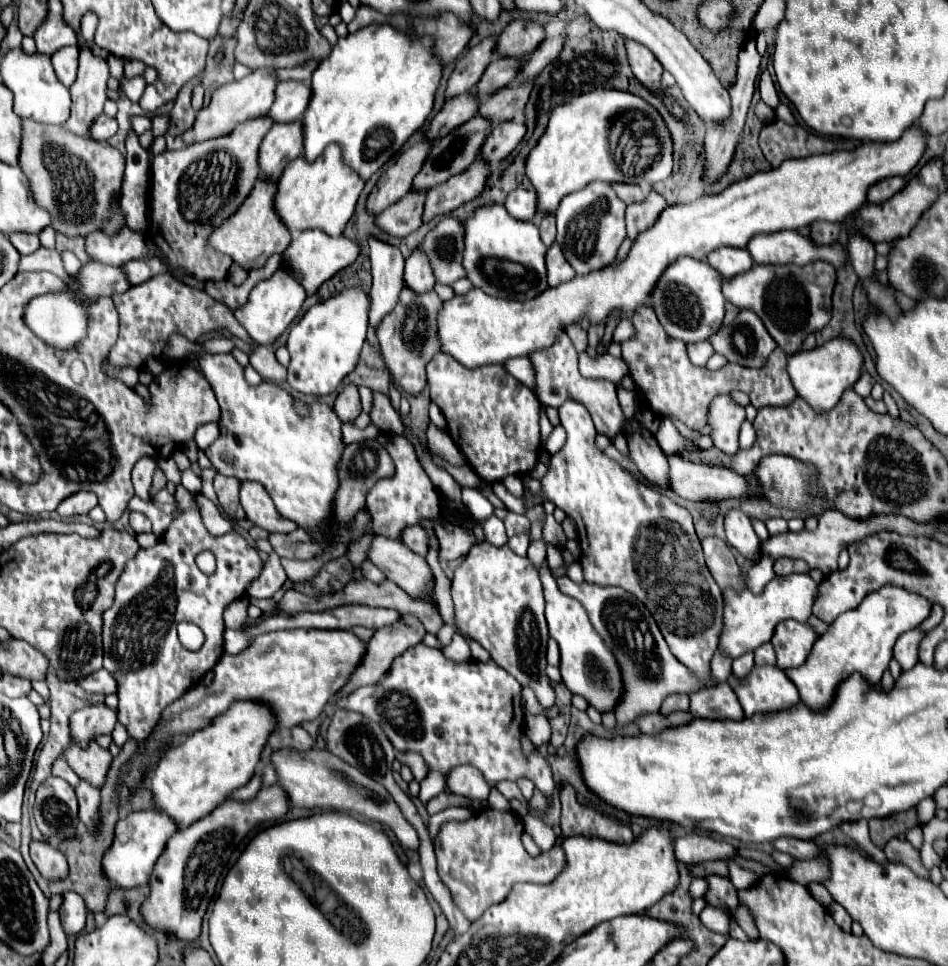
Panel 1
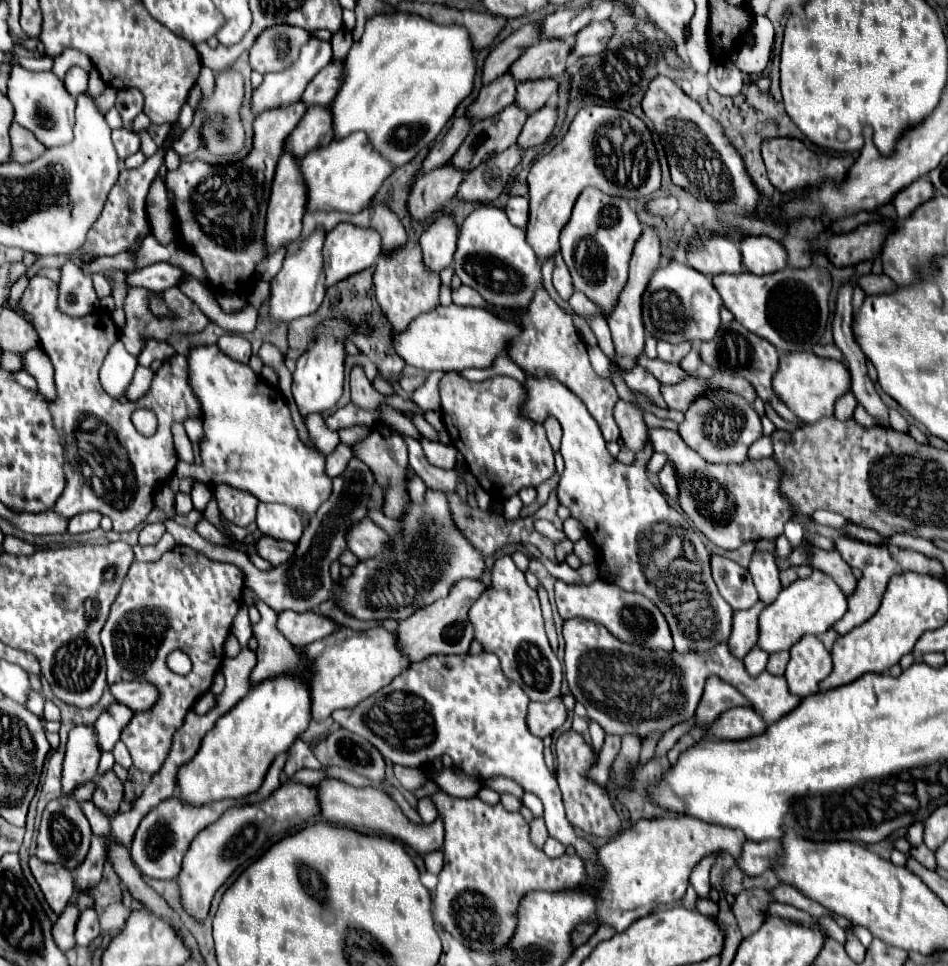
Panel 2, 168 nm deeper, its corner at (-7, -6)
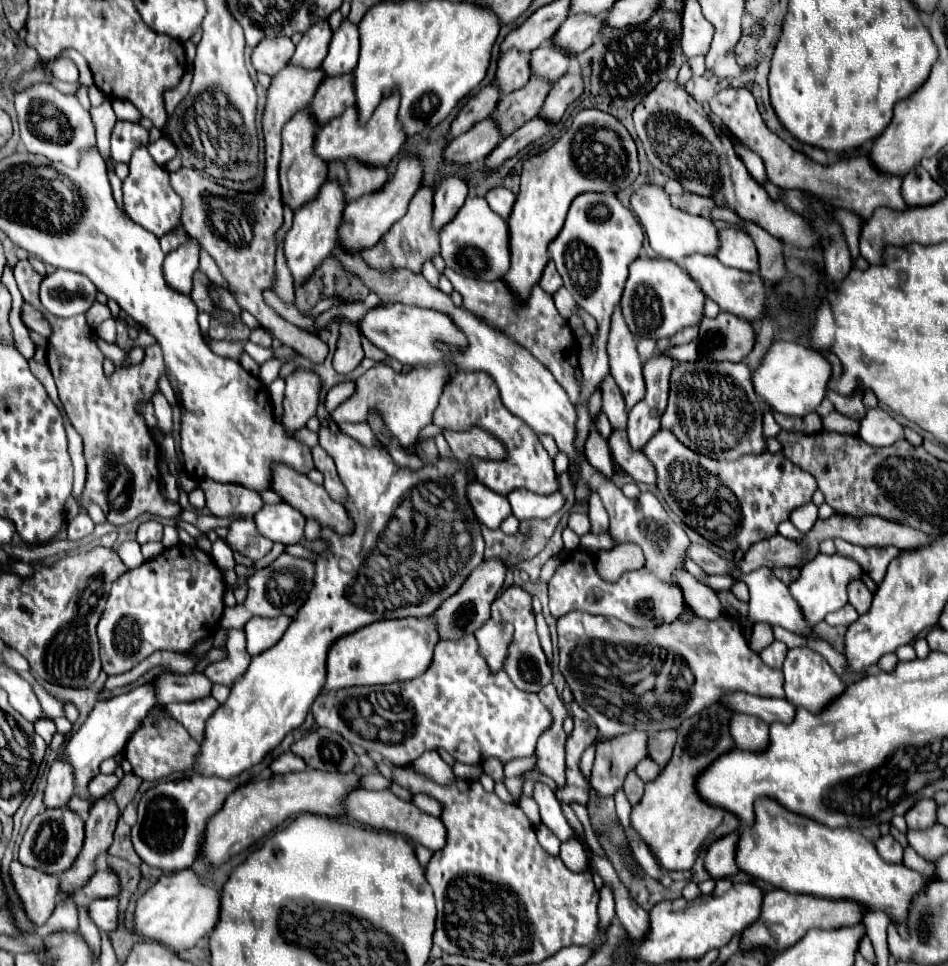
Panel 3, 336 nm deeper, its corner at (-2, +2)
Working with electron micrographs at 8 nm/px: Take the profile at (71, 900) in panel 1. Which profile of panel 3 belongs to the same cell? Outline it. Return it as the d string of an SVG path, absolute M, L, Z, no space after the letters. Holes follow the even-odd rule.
M118 896L94 900L88 906L90 906L90 918L100 930L112 932L118 928Z

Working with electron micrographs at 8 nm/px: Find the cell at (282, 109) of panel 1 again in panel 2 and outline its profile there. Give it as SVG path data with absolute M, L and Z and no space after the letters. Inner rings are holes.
M331 62L307 84L301 102L307 106L327 106L337 94L337 80L341 80L341 62Z

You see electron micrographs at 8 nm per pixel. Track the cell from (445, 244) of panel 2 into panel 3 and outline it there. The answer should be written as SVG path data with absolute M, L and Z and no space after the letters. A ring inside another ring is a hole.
M448 176L440 182L434 196L434 228L440 230L446 226L454 214L462 208L468 196L468 184L458 176Z

